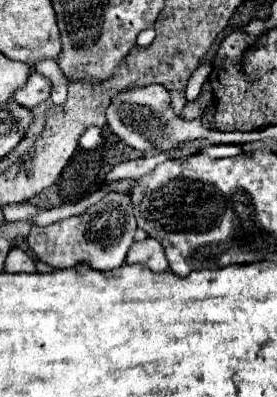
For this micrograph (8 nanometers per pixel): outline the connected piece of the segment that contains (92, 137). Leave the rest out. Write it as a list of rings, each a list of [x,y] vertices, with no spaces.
[[[90,126],[82,132],[80,136],[80,146],[86,148],[86,150],[92,150],[92,148],[100,148],[104,146],[104,138],[102,138],[102,130],[98,126]]]

